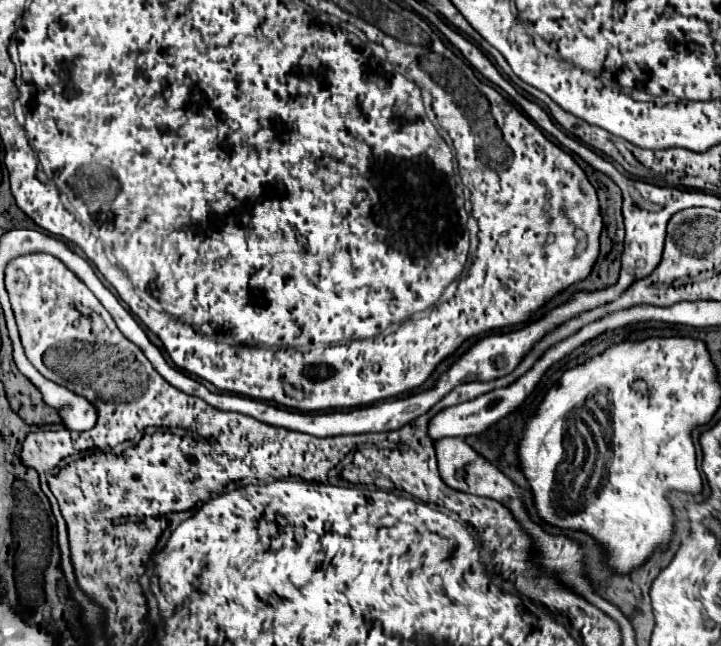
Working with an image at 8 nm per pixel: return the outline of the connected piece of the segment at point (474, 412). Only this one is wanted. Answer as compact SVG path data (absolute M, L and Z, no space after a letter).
M538 360L532 370L528 370L524 376L520 376L520 380L512 382L510 386L496 388L496 390L486 392L486 394L482 394L482 396L478 396L474 400L444 408L436 416L432 416L432 420L428 422L428 434L432 436L432 440L440 440L440 438L448 438L448 436L450 438L466 438L466 436L484 432L488 426L492 426L500 418L504 418L512 410L516 410L526 400L526 396L534 390L534 386L536 386L536 382L540 380L542 374L544 374L544 360Z

